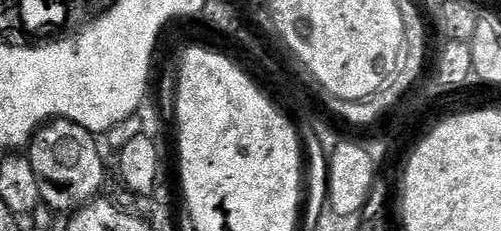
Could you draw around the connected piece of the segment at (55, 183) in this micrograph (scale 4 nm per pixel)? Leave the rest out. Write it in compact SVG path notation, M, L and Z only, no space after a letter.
M54 119L40 127L29 140L27 158L31 169L35 169L35 181L39 181L41 202L47 204L54 213L75 212L100 196L107 170L101 160L101 151L93 139L96 139L94 132L83 129L78 123L72 123L69 119Z

